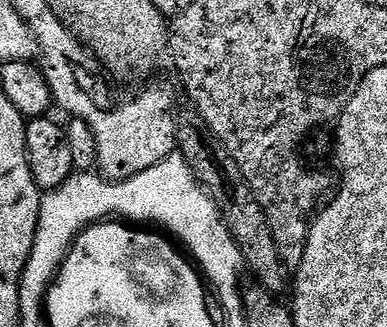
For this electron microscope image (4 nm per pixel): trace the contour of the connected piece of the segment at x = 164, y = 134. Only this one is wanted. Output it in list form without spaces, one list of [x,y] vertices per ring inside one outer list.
[[[154,87],[134,97],[113,89],[112,99],[116,99],[116,107],[112,107],[112,119],[108,119],[104,111],[96,111],[92,119],[86,119],[81,124],[92,133],[100,164],[122,165],[125,178],[136,178],[169,158],[177,148],[180,127],[176,125],[173,114],[174,97],[170,90]]]

